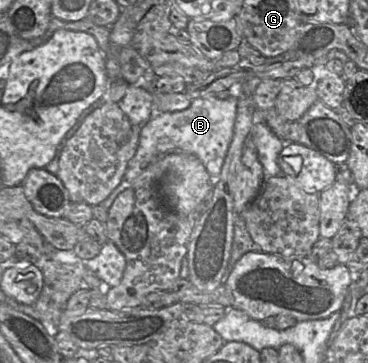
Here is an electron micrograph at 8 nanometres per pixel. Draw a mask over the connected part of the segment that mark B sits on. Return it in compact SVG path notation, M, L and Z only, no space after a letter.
M210 95L194 99L190 106L182 111L154 112L148 122L141 127L136 152L129 161L122 180L101 205L109 210L118 194L130 186L151 161L170 152L197 156L209 173L212 186L215 186L233 139L237 106L238 99L234 96L220 99Z

